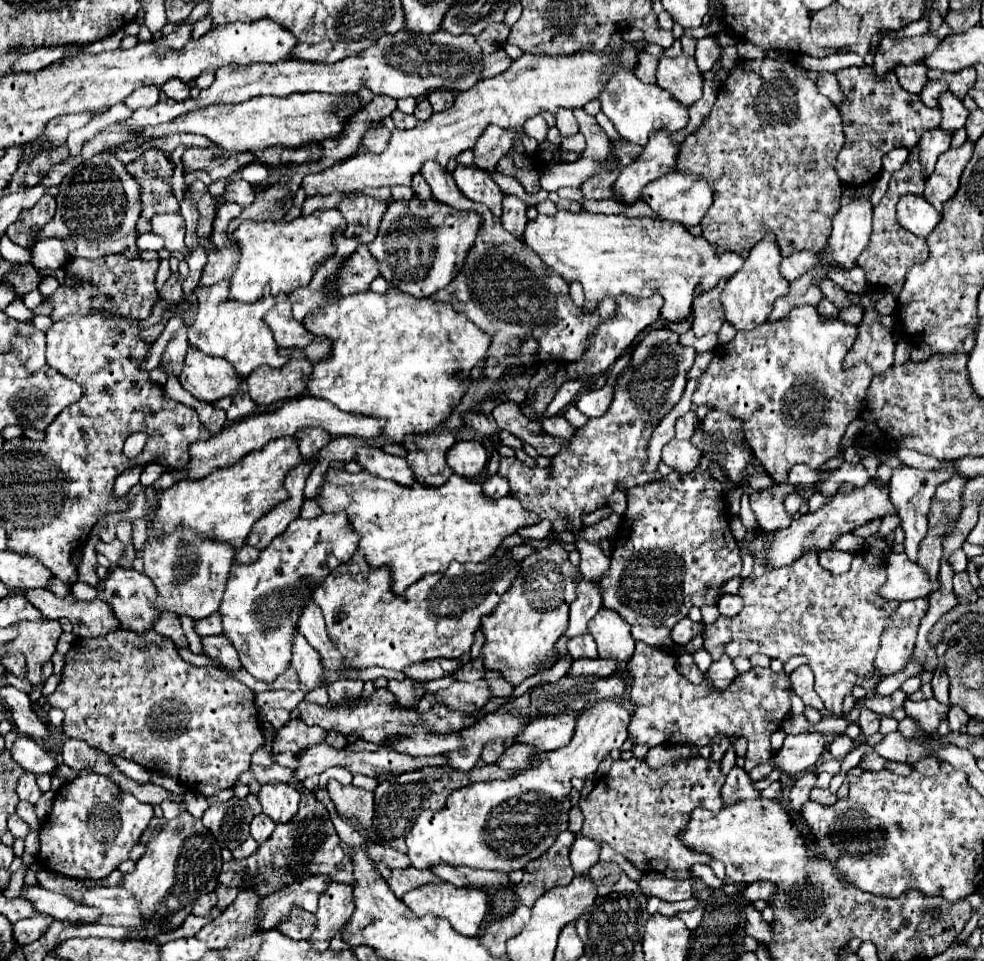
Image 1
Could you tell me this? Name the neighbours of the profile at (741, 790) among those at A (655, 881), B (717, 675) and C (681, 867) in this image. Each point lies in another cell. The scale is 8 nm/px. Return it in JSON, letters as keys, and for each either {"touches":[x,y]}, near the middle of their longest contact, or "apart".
{"A":"apart","B":"apart","C":{"touches":[720,790]}}

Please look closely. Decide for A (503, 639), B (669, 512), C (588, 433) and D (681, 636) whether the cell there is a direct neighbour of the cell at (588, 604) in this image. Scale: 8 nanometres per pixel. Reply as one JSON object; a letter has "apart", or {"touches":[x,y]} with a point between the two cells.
{"A":{"touches":[568,619]},"B":{"touches":[600,595]},"C":"apart","D":"apart"}

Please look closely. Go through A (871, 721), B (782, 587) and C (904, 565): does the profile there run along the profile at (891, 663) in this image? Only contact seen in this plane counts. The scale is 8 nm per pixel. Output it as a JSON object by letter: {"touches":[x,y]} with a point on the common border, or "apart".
{"A":"apart","B":{"touches":[880,642]},"C":{"touches":[912,599]}}

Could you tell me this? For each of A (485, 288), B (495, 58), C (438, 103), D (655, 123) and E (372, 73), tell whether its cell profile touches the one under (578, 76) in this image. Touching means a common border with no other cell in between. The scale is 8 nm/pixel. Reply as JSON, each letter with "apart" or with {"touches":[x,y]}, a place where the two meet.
{"A":{"touches":[431,159]},"B":{"touches":[497,74]},"C":{"touches":[449,106]},"D":{"touches":[611,74]},"E":{"touches":[467,88]}}

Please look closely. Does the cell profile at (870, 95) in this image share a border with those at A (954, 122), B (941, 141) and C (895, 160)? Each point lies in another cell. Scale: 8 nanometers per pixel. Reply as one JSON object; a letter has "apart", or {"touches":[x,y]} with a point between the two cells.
{"A":{"touches":[941,114]},"B":{"touches":[927,130]},"C":{"touches":[888,153]}}

